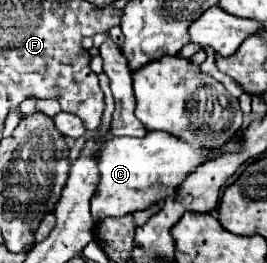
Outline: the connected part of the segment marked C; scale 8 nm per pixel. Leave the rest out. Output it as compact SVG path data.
M148 132L144 138L118 138L110 136L98 144L96 162L100 172L100 182L96 188L96 198L92 198L92 218L100 222L108 216L126 216L136 210L146 210L148 206L162 202L166 196L174 194L182 180L194 172L200 164L222 156L224 152L238 152L240 136L226 142L218 150L192 150L180 138L172 138L166 132Z

